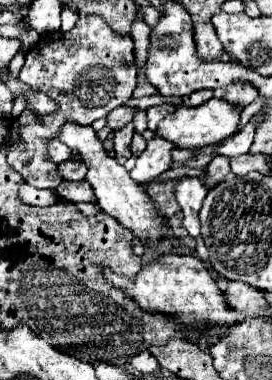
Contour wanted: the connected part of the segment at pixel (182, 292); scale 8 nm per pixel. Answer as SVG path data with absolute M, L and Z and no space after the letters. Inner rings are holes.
M163 254L157 260L151 260L141 268L141 272L131 280L125 276L115 274L111 268L101 268L103 278L131 296L143 310L147 312L163 312L169 316L177 316L187 326L209 326L207 332L201 336L205 338L205 344L211 344L217 340L227 326L233 326L237 316L229 312L229 306L225 304L223 292L217 284L217 280L211 276L211 272L205 268L205 264L195 256L177 256L177 254Z

